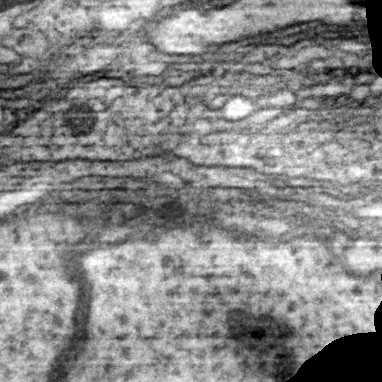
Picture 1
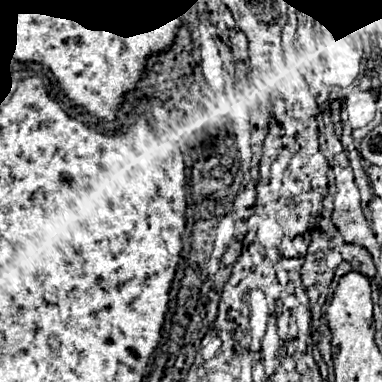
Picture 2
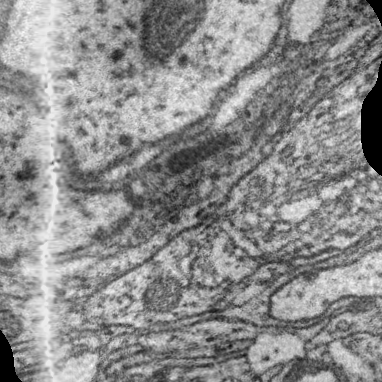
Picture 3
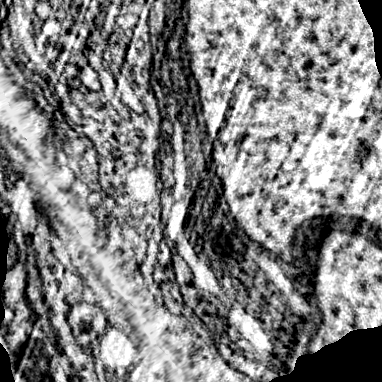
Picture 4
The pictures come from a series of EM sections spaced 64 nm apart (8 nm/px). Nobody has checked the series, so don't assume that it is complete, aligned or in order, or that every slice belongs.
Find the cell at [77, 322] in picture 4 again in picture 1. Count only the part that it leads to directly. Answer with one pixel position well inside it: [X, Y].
[27, 42]

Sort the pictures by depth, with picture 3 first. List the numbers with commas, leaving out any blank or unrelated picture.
3, 1, 2, 4

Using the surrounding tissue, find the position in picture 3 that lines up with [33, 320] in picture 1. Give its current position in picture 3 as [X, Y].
[5, 139]

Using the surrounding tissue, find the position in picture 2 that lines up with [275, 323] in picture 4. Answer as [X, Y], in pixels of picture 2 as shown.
[186, 59]

